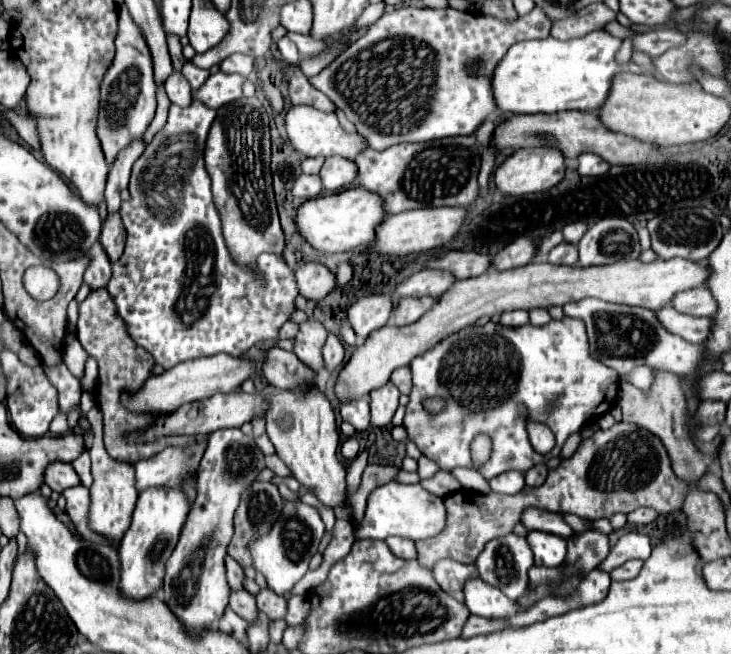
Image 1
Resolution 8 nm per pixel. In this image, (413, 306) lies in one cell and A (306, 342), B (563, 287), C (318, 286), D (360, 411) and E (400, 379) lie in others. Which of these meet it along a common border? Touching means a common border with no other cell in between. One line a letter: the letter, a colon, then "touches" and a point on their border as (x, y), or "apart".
A: apart
B: touches (417, 319)
C: apart
D: apart
E: apart

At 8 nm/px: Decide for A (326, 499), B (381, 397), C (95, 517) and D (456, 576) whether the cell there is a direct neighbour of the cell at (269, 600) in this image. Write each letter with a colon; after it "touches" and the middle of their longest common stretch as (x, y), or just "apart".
A: apart
B: apart
C: apart
D: apart

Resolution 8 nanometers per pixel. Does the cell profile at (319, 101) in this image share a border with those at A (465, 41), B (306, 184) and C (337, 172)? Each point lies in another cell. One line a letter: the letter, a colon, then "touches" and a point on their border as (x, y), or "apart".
A: touches (322, 92)
B: apart
C: apart

